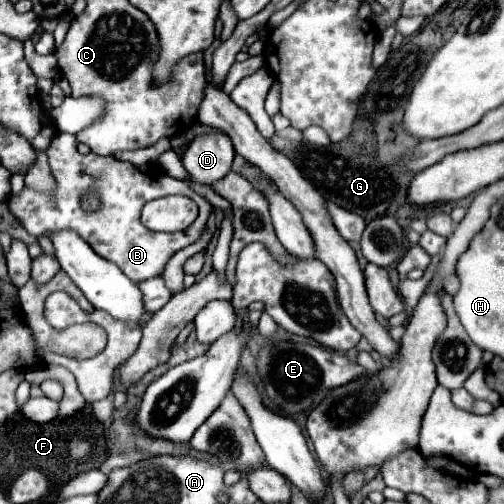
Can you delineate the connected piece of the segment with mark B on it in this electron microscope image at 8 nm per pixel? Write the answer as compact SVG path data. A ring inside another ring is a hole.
M58 134L48 150L48 164L56 178L54 196L46 198L46 194L38 194L36 190L24 188L20 196L10 198L10 210L36 238L40 234L50 234L54 230L64 230L64 228L76 230L92 246L96 254L114 262L132 282L142 282L142 280L160 276L166 262L174 256L174 252L198 240L198 234L202 232L210 216L210 208L212 208L210 202L198 196L196 192L192 192L186 182L168 176L158 164L146 166L146 172L144 172L134 164L116 160L112 156L98 156L92 152L80 154L76 146L78 146L76 136ZM90 188L98 190L100 202L102 202L102 208L92 214L80 208L80 196ZM170 194L184 194L192 198L200 208L200 216L192 222L192 226L180 232L168 234L168 232L152 232L144 228L140 222L142 206L154 198L170 196Z

